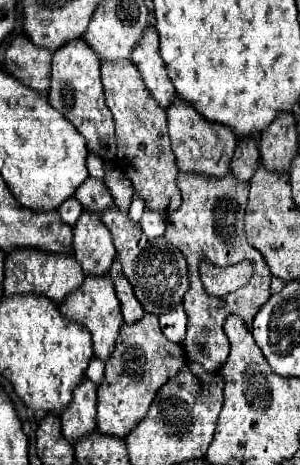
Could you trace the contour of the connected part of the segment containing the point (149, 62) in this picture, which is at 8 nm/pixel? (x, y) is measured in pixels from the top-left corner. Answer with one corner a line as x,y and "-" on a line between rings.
148,26
144,30
142,42
138,42
138,46
134,48
132,62
140,70
142,80
146,84
146,88
150,90
150,94
156,98
156,102
162,108
170,106
172,98
176,98
176,90
166,74
164,60
158,52
158,32
154,26

